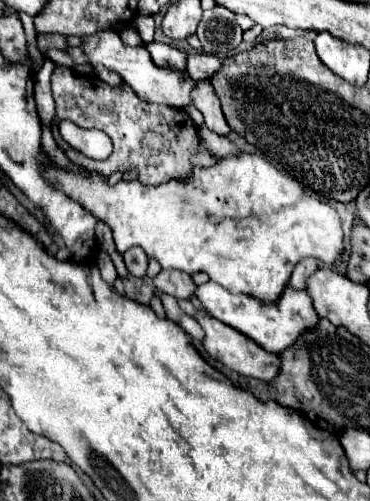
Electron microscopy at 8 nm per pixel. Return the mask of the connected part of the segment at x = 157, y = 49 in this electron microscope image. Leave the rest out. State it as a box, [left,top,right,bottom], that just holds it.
[147,42,187,70]

